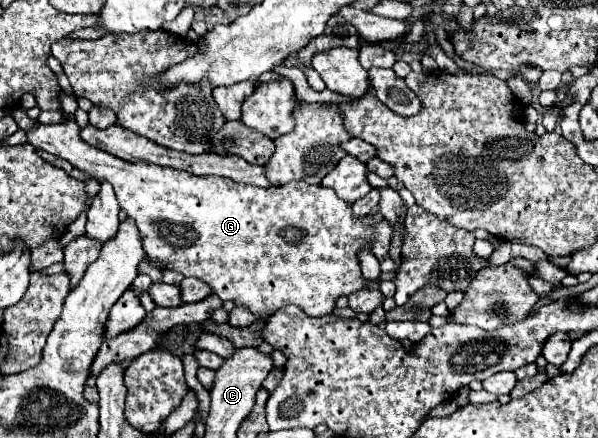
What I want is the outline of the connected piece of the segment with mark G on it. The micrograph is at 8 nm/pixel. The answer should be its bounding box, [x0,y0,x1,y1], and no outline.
[26,114,382,320]

